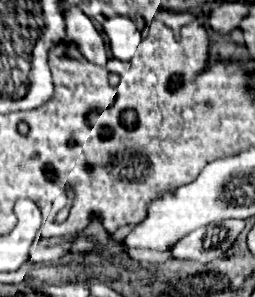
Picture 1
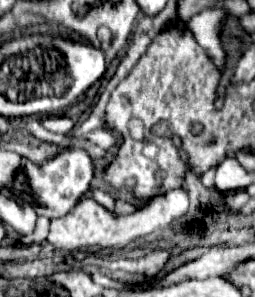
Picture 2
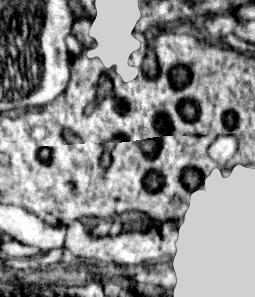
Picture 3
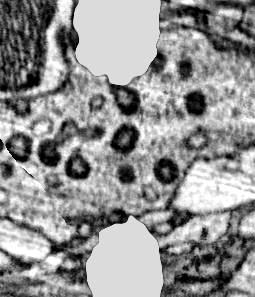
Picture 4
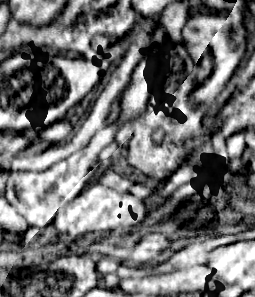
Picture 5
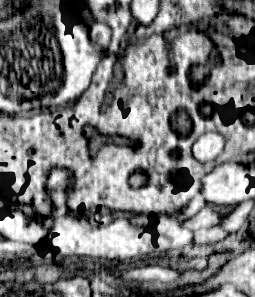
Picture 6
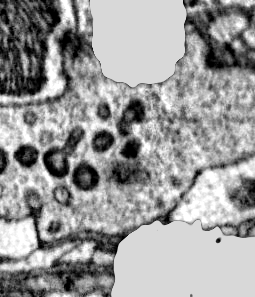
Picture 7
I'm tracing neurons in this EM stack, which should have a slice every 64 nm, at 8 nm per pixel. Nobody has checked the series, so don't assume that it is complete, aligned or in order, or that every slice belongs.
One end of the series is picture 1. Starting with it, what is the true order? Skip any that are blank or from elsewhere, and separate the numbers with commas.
1, 7, 4, 3, 6, 2, 5

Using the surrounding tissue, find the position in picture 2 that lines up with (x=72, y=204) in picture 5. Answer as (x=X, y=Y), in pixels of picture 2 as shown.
(x=65, y=214)

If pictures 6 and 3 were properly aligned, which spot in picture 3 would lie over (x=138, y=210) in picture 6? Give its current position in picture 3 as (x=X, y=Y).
(x=155, y=210)

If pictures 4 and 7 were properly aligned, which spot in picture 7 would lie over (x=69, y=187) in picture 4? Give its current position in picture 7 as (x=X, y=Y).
(x=77, y=195)

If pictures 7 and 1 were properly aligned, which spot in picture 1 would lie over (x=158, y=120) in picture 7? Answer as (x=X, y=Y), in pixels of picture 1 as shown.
(x=164, y=110)

